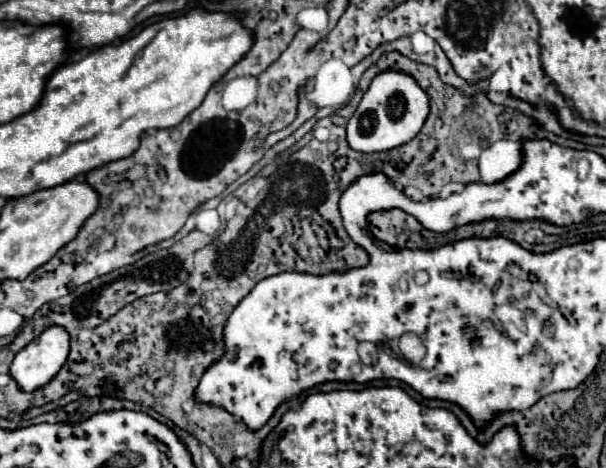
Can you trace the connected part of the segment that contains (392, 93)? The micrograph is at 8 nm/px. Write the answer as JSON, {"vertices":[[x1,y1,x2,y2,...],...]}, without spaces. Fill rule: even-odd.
{"vertices":[[385,71,371,81,357,111,347,123,347,143,353,151,375,153,389,151,409,143,423,127,429,115,429,99,413,77,397,71]]}

